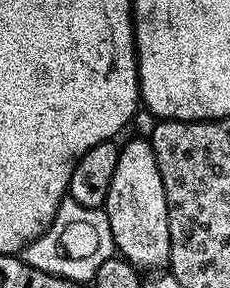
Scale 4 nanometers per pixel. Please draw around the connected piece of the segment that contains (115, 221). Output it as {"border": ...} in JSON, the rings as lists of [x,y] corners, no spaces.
{"border":[[[142,136],[122,142],[116,173],[112,176],[112,188],[108,188],[108,200],[104,207],[112,232],[115,251],[139,268],[162,268],[170,261],[170,237],[168,236],[168,204],[164,196],[164,180],[156,164],[149,141]]]}

